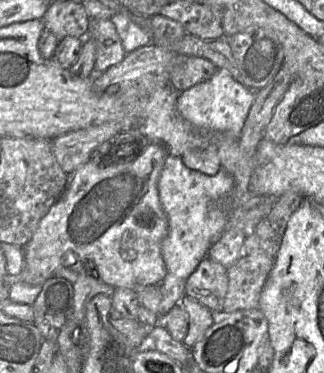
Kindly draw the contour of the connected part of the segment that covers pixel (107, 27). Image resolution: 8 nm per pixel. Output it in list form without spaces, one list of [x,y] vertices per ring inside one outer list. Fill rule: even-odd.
[[[111,19],[90,20],[87,35],[96,42],[94,75],[105,72],[125,57],[126,52]]]

